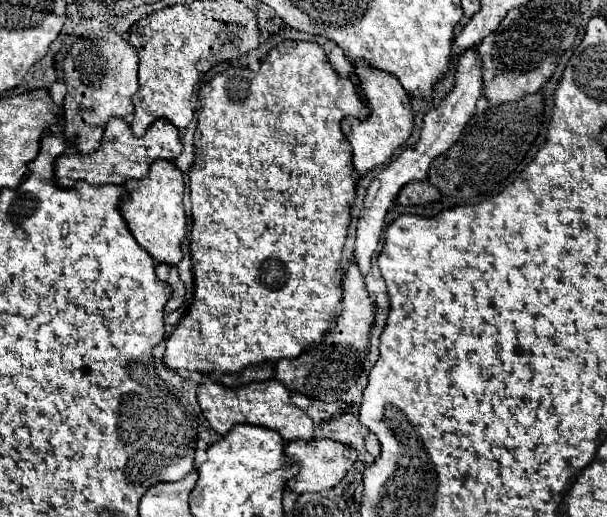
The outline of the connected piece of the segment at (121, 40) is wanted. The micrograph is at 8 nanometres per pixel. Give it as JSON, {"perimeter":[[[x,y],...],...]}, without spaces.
{"perimeter":[[[107,32],[105,38],[73,38],[73,46],[63,62],[67,96],[63,102],[63,136],[83,154],[101,146],[105,126],[111,118],[125,118],[133,112],[131,96],[137,92],[137,54],[129,46],[127,34]]]}

